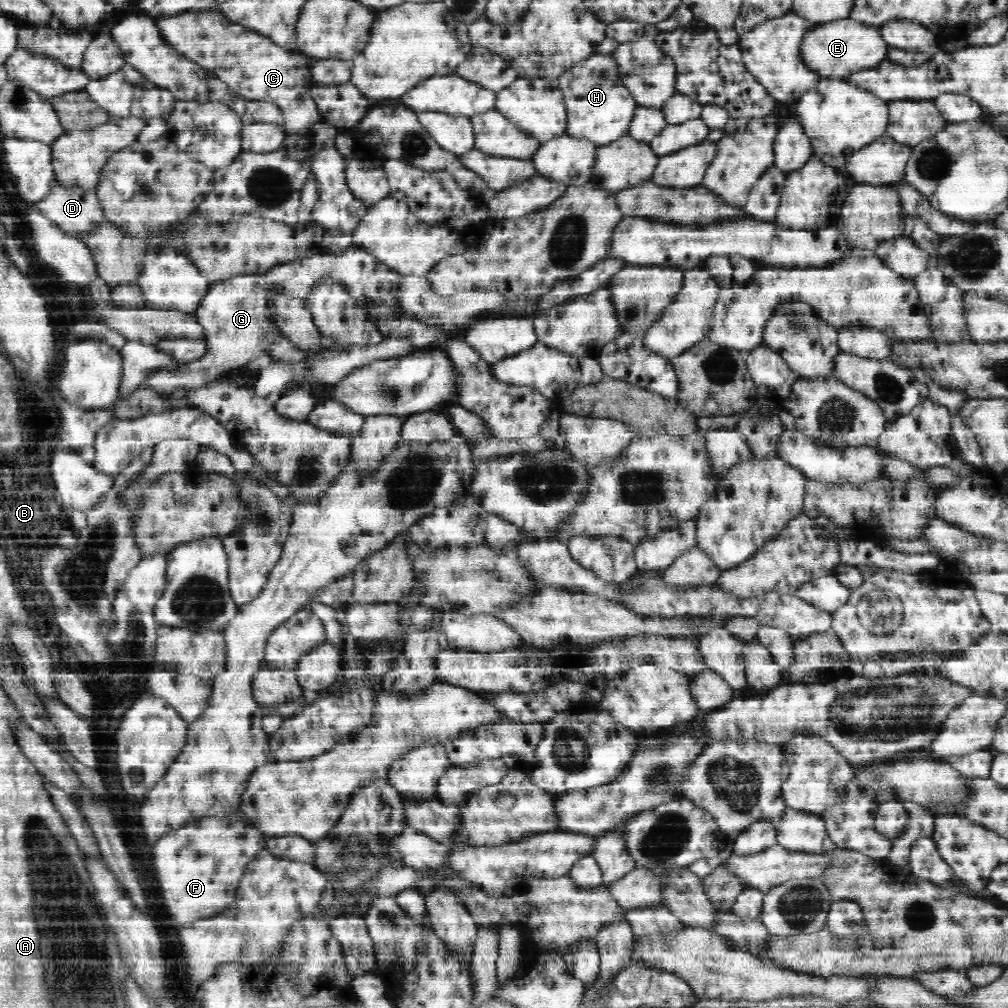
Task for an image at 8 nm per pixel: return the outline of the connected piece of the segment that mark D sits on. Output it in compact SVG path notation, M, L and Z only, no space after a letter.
M56 181L50 188L42 202L38 202L38 208L44 210L46 217L56 223L62 230L68 231L78 239L82 239L87 231L91 231L105 220L104 207L101 206L97 191L93 187L82 187L80 185L62 185Z

